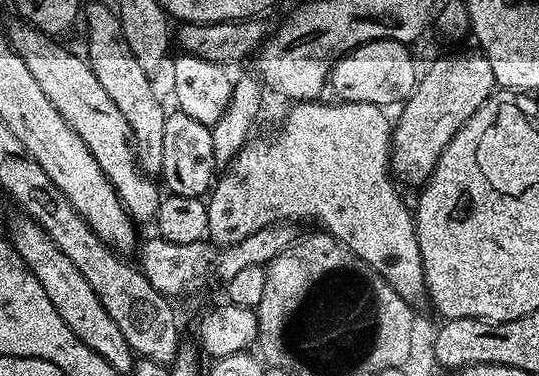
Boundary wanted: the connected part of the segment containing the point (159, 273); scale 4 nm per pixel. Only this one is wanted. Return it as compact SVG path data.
M293 221L269 223L263 229L251 233L251 237L243 237L243 241L217 250L214 250L205 241L191 245L175 245L166 239L152 237L153 239L147 240L146 243L144 240L140 244L141 263L139 262L139 270L147 277L147 281L151 281L151 285L155 285L155 289L159 289L161 295L166 297L185 295L188 291L193 291L196 287L204 285L205 278L208 277L212 267L221 281L228 281L231 277L235 277L235 273L240 273L251 265L265 267L299 238L297 227L298 224Z

